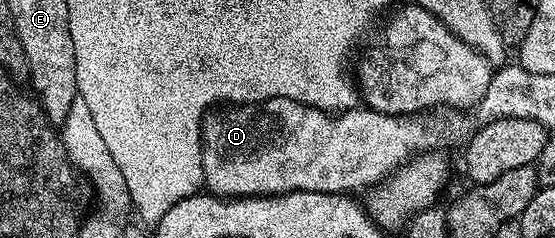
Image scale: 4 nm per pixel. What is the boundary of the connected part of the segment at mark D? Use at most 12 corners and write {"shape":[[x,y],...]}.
{"shape":[[288,99],[203,120],[228,199],[359,193],[472,134],[445,109]]}

